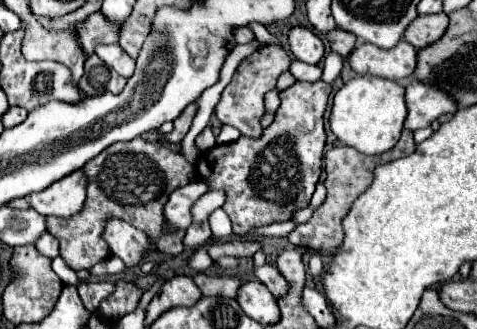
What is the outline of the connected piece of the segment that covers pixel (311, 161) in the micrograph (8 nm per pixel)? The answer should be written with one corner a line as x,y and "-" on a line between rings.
297,81
289,89
279,93
281,105
275,113
275,121
263,129
259,137
245,137
241,135
237,141
227,145
217,145
209,149
205,155
199,155
195,171
197,177
207,181
209,189
225,191
225,203
223,211
229,215
233,223
235,235
245,235
253,227
289,221
295,211
309,205
309,199
315,191
315,185
321,175
321,159
325,149
325,131
323,131
323,113
327,107
327,97
331,93
331,85
325,81

